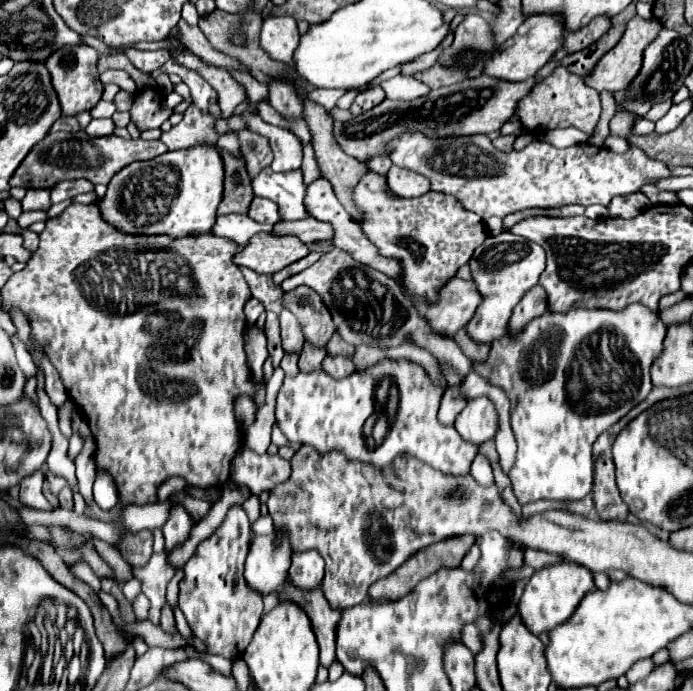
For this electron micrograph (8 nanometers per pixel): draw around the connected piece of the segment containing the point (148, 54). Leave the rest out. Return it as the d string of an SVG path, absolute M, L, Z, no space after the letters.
M128 49L124 51L124 55L132 61L132 65L142 71L142 73L152 73L156 71L160 65L164 65L168 61L168 53L164 49L160 51L136 51L136 49Z

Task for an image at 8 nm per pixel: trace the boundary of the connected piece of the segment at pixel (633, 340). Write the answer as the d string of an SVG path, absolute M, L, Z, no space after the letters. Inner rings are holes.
M632 303L622 311L610 311L610 309L572 309L568 313L544 313L544 317L534 319L524 333L520 333L518 337L510 337L504 335L502 339L492 343L490 349L490 357L486 363L474 363L474 371L480 373L488 383L504 389L504 393L510 399L512 405L512 429L518 441L518 453L516 453L516 461L514 467L510 469L510 479L512 479L512 487L514 487L514 495L518 497L520 503L530 503L530 501L538 501L538 499L556 499L556 501L568 501L568 499L582 499L590 489L592 489L592 443L596 441L596 437L600 433L604 433L608 427L612 427L618 419L622 419L630 409L634 409L640 401L644 401L644 397L648 397L650 389L652 389L652 381L650 381L650 367L656 361L656 357L664 351L664 337L666 337L666 325L660 321L656 311L650 311L648 307L640 305L640 303ZM608 335L608 361L600 355L598 343L600 337ZM582 349L592 349L592 381L584 375L582 367L584 367L584 357L582 357Z

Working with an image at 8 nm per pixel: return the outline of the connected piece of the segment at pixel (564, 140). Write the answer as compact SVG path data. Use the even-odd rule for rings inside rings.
M574 127L555 129L545 133L544 141L558 148L566 148L580 143L586 143L593 133L584 133Z

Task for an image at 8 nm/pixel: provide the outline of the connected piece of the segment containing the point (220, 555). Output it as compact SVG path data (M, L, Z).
M232 505L224 523L198 545L196 553L184 565L184 579L180 581L178 607L192 633L204 637L208 647L222 647L222 657L226 659L244 655L262 617L262 595L244 581L244 559L250 539L252 531L246 511L242 505Z

